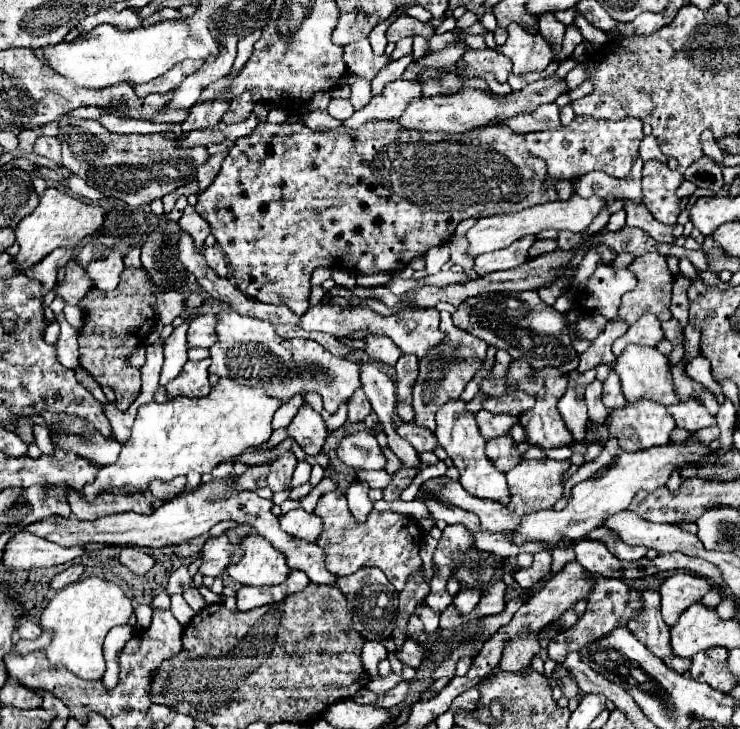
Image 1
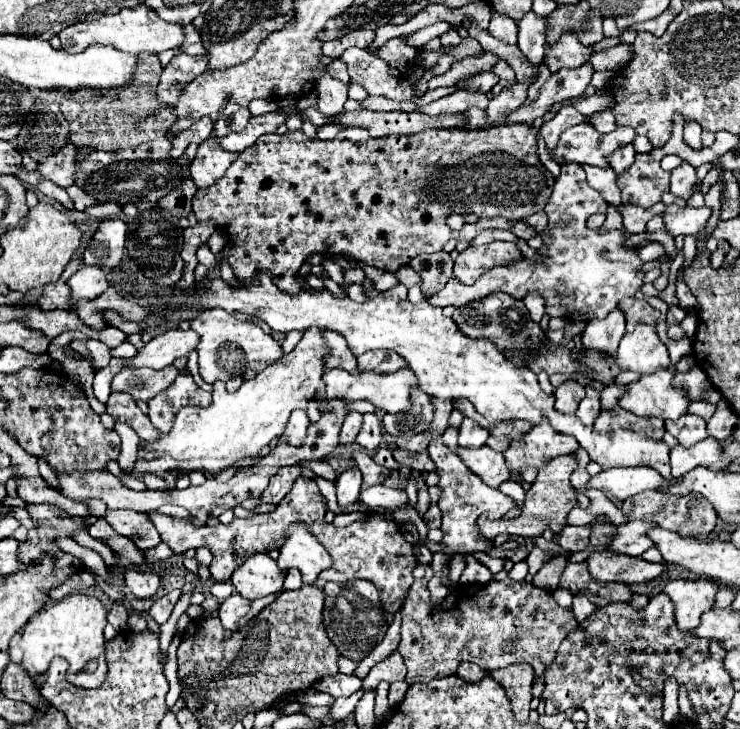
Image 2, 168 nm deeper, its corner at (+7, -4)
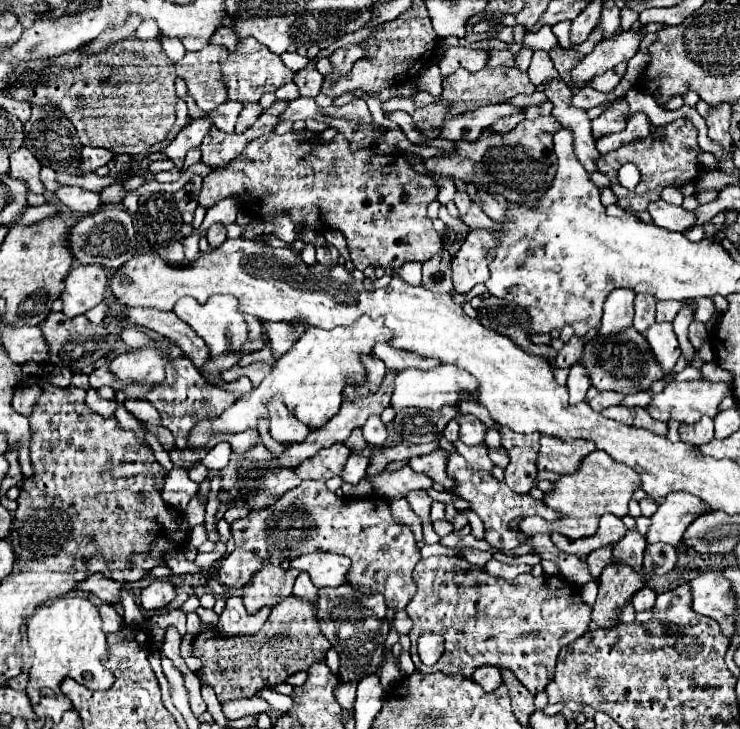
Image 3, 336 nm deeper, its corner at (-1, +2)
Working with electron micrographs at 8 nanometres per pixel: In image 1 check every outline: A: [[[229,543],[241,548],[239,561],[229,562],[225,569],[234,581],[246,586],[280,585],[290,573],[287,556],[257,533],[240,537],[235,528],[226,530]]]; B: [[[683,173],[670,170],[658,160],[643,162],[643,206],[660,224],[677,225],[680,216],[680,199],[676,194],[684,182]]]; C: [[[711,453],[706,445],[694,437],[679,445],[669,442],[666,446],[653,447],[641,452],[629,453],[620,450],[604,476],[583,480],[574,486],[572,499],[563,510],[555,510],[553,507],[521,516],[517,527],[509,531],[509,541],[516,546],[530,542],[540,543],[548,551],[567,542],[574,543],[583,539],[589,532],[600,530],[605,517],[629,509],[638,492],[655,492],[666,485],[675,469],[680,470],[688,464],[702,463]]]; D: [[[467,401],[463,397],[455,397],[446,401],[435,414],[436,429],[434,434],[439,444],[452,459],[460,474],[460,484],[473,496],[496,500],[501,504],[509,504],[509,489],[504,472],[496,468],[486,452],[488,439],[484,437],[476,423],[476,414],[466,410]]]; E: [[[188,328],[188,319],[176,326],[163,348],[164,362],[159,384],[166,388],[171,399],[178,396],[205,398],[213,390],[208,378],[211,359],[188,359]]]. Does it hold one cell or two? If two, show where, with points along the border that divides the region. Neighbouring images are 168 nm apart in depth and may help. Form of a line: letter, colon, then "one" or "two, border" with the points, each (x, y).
A: one
B: one
C: one
D: one
E: two, border (188, 359), (179, 373), (164, 386)

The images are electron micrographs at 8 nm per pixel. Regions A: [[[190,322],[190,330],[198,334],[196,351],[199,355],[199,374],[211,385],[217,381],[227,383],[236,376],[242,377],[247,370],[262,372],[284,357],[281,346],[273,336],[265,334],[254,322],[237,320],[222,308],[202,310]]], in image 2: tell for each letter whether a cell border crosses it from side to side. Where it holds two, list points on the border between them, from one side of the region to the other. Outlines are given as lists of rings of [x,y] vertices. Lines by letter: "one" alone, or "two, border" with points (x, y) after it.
A: one

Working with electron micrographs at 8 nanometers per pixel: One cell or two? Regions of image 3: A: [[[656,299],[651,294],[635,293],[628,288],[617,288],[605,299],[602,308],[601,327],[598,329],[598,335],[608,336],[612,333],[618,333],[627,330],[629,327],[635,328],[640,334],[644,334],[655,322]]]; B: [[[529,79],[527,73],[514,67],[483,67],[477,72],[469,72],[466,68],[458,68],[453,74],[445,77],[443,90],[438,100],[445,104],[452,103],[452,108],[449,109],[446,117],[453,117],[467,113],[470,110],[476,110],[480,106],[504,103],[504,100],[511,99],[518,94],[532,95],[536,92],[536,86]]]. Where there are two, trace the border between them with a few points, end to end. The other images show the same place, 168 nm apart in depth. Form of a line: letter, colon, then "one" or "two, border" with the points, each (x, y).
A: two, border (636, 295), (633, 299), (632, 326)
B: one

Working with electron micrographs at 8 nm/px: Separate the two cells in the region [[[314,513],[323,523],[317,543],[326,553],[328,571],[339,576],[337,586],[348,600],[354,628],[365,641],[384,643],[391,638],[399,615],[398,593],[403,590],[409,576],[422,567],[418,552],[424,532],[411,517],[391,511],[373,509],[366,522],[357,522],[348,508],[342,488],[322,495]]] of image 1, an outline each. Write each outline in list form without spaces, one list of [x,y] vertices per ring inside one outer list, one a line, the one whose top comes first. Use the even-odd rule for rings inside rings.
[[[342,488],[322,495],[317,501],[314,513],[323,523],[317,543],[326,553],[328,571],[336,576],[349,576],[367,566],[378,567],[400,593],[409,576],[422,567],[422,559],[418,552],[424,540],[424,532],[411,517],[373,509],[366,522],[357,522],[348,508]]]
[[[367,566],[349,576],[338,577],[337,586],[348,600],[348,609],[352,610],[354,628],[365,641],[375,640],[384,643],[391,638],[398,612],[398,591],[389,583],[386,575],[378,567]]]

